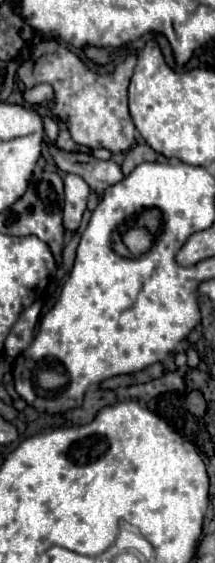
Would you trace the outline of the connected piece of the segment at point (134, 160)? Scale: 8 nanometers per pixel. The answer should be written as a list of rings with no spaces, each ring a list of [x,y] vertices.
[[[135,145],[131,147],[127,153],[125,153],[125,159],[121,163],[121,171],[125,175],[129,175],[139,163],[145,163],[145,161],[155,161],[157,159],[157,153],[149,147],[149,145]]]

